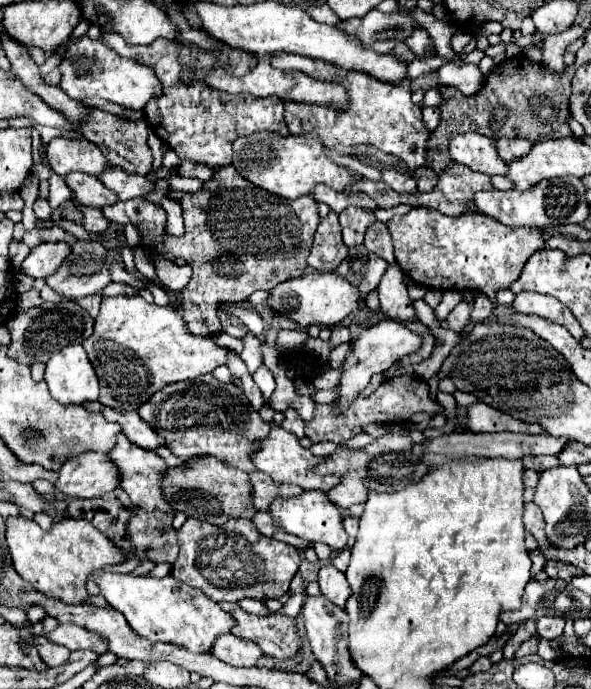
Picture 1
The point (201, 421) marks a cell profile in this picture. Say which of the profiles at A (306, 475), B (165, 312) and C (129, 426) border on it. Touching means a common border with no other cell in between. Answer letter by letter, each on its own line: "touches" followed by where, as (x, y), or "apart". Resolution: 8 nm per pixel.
A: touches (258, 447)
B: touches (172, 383)
C: touches (151, 427)

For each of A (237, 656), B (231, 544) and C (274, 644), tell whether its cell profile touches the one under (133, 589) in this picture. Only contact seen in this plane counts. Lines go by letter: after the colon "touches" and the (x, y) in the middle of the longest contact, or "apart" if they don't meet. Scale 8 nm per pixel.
A: touches (217, 638)
B: touches (194, 587)
C: touches (230, 614)

